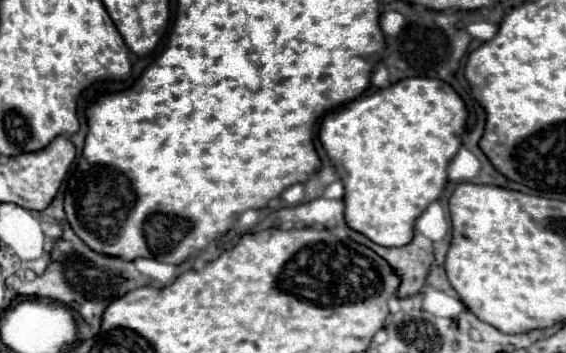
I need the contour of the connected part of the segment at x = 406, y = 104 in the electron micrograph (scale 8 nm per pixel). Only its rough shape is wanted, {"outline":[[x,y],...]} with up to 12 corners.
{"outline":[[404,78],[318,138],[346,224],[404,246],[440,198],[466,106]]}

